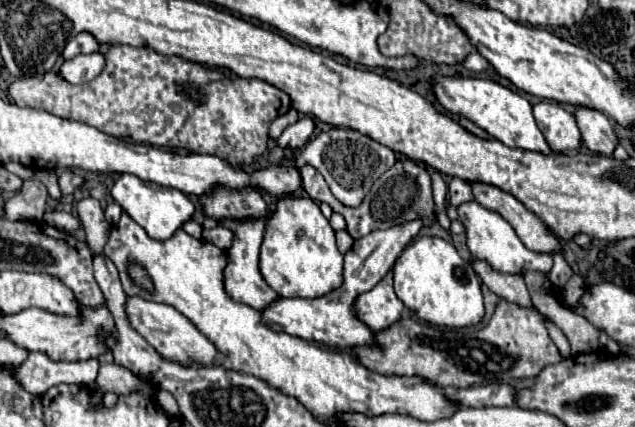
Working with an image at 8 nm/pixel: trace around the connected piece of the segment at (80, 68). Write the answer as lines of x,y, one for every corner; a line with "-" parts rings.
93,52
87,56
75,56
75,60
63,62
59,76
69,84
83,84
91,82
103,70
103,54

